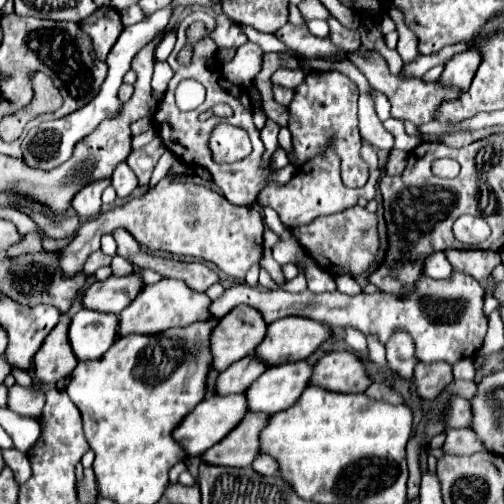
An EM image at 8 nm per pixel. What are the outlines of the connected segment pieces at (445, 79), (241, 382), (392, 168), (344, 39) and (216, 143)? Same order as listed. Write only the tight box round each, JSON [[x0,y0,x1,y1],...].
[[438,50,480,94],[216,356,266,396],[386,150,406,174],[327,16,360,54],[208,122,252,163]]

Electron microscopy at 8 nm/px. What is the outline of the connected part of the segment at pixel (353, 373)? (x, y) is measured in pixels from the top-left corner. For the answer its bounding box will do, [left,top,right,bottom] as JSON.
[310,350,372,394]

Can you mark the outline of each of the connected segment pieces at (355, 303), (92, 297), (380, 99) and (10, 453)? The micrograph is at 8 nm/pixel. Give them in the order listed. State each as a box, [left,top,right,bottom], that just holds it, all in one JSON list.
[[210,272,486,364],[82,274,144,314],[370,88,390,122],[2,450,32,486]]

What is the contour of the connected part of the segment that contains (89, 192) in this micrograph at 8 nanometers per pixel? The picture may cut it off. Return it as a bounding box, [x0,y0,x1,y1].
[72,180,110,218]

